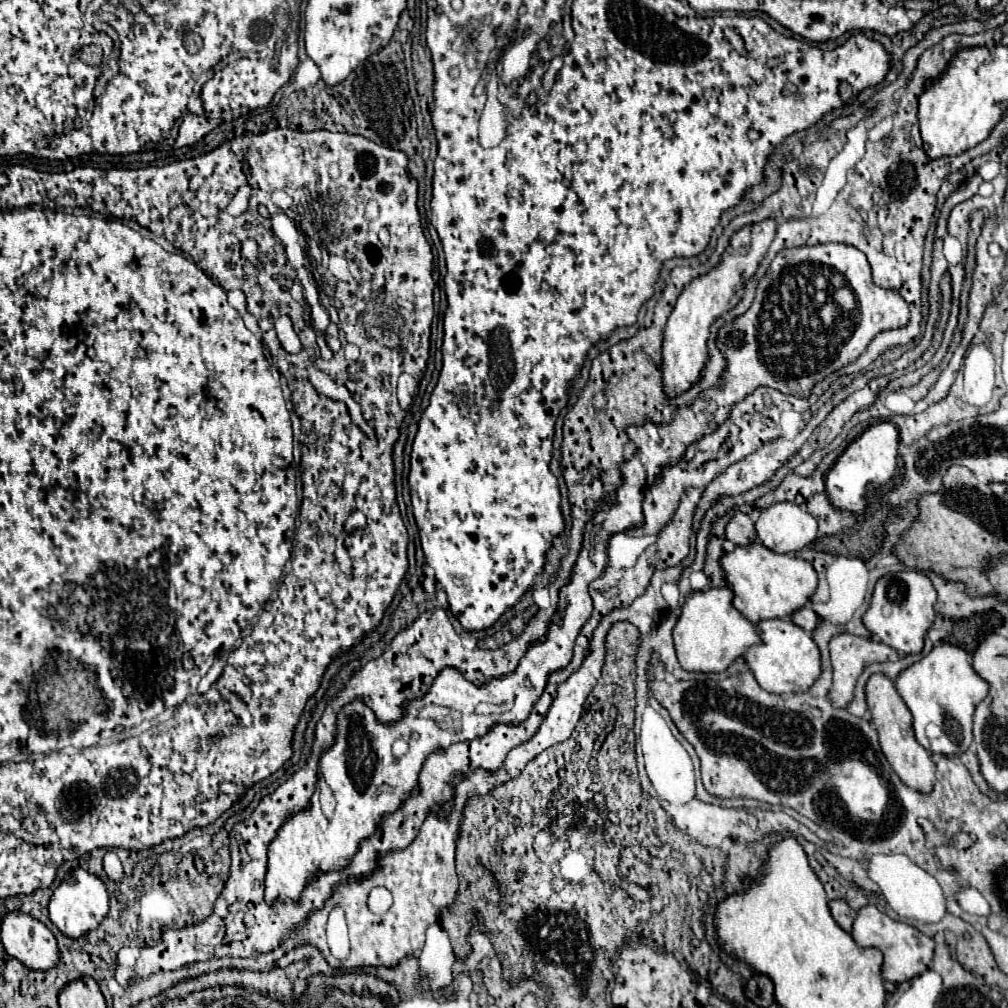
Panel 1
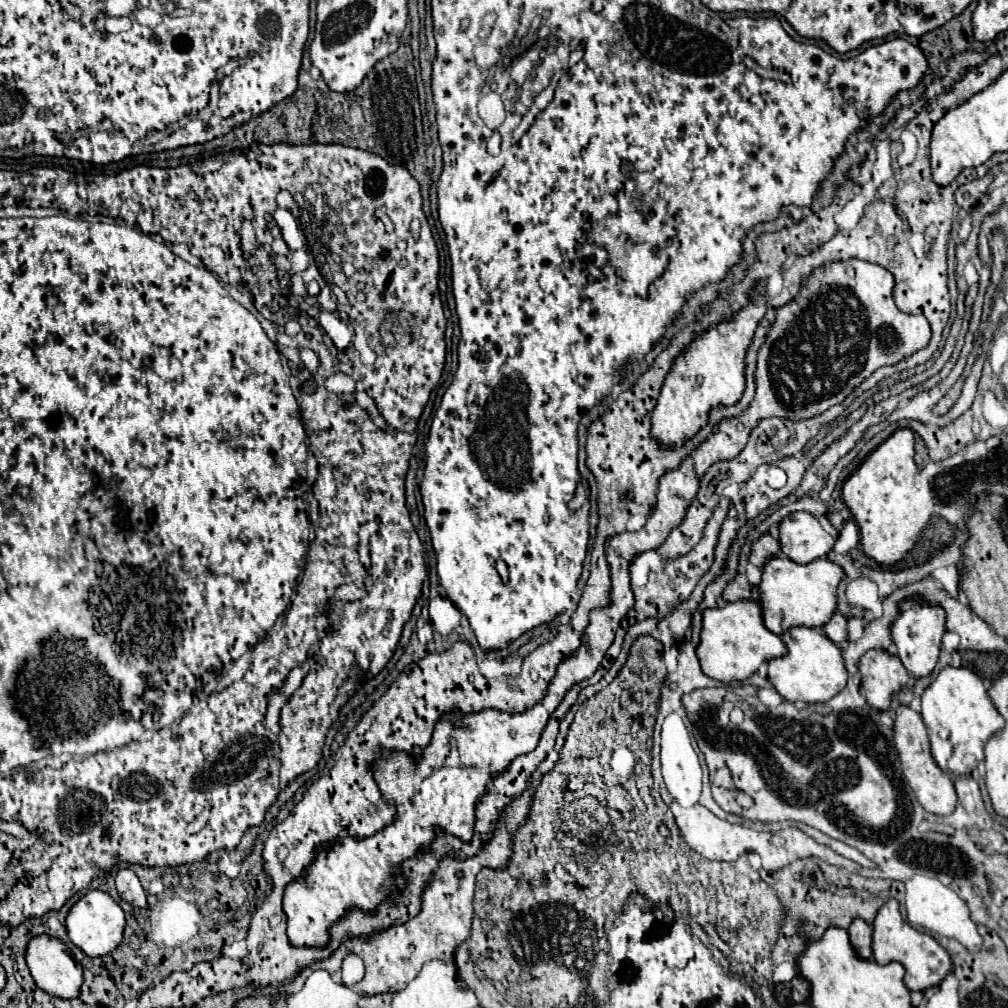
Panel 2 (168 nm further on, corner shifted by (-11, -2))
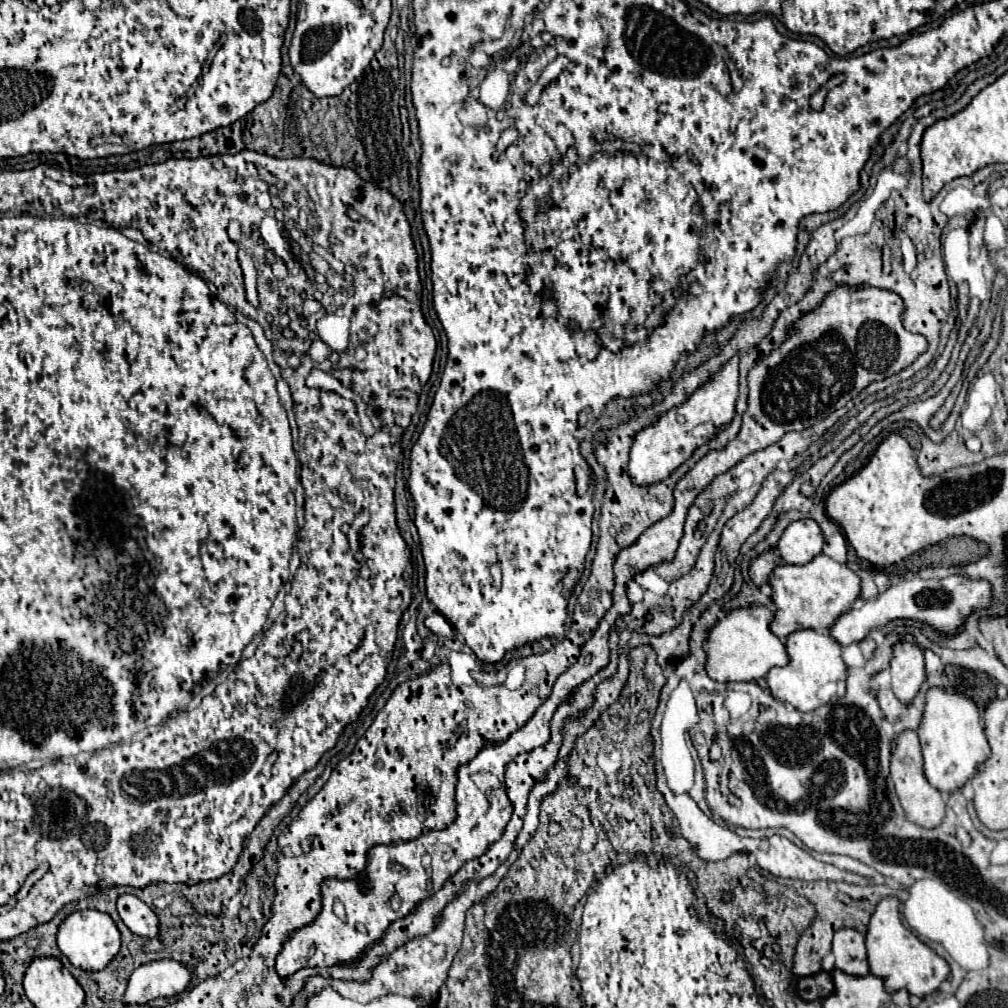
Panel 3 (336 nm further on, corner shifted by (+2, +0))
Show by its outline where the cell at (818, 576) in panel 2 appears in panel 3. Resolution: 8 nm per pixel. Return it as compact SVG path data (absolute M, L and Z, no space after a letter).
M819 554L811 562L801 566L777 566L769 576L769 586L773 590L771 600L775 604L775 616L769 628L779 638L785 638L793 630L801 628L829 628L835 622L835 618L843 614L859 596L859 576L845 564L833 562L825 554Z

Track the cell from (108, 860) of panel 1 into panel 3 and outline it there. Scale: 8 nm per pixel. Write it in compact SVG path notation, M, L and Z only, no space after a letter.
M121 894L117 898L117 910L121 920L127 924L127 928L139 936L157 936L159 920L153 914L153 910L139 900L135 894Z

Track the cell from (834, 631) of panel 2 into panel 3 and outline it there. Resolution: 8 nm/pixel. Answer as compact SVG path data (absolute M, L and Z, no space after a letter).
M951 574L945 578L915 576L911 580L901 580L899 584L891 586L887 592L877 596L875 600L853 604L853 608L849 608L845 614L841 614L833 622L833 626L829 628L829 634L833 640L845 646L845 644L863 640L873 628L885 626L889 620L895 620L895 618L923 620L941 632L955 634L957 628L961 628L963 620L971 614L971 610L989 606L989 592L991 592L991 586L985 580L969 580L959 574Z

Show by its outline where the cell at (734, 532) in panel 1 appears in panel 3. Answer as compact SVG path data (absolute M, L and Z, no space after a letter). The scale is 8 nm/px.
M767 550L763 554L757 554L749 564L749 578L757 586L763 586L763 584L767 584L767 576L771 574L771 570L779 564L783 564L783 560L775 550Z

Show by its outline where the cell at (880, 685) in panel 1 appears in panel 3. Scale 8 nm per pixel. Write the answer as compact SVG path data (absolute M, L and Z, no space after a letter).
M903 730L895 738L895 748L891 752L891 778L895 782L895 790L901 800L901 806L911 822L925 826L925 828L935 828L945 818L943 796L937 788L929 784L929 780L923 774L923 758L921 758L919 738L915 730Z

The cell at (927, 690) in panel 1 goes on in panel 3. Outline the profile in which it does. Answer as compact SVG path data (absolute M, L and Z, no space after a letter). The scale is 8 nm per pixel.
M937 686L927 690L925 710L917 734L925 760L925 776L931 786L941 792L953 792L961 788L973 776L977 766L989 758L989 742L979 720L977 704L959 690L949 692L947 688Z

